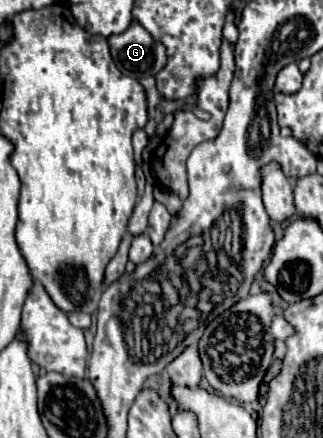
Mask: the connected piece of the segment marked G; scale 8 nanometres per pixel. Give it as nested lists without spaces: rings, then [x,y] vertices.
[[[131,23],[119,35],[111,35],[109,47],[117,69],[133,79],[153,77],[167,63],[163,43],[155,41],[139,23]]]

